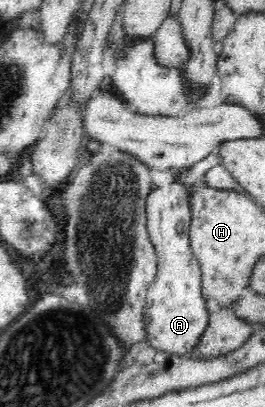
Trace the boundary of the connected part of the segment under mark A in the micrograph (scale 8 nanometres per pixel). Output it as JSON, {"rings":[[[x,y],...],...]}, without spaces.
{"rings":[[[170,169],[170,171],[175,174],[174,182],[168,187],[154,186],[155,189],[152,189],[152,191],[150,191],[150,195],[146,197],[146,228],[148,228],[148,234],[150,234],[150,242],[154,244],[154,250],[156,250],[158,265],[154,281],[152,281],[152,283],[148,286],[147,296],[145,299],[146,307],[144,309],[145,330],[147,333],[149,344],[156,350],[162,350],[168,352],[169,354],[178,354],[181,356],[186,356],[188,353],[192,352],[192,349],[194,349],[194,347],[198,345],[200,337],[202,337],[202,334],[204,333],[204,331],[206,331],[206,327],[208,327],[209,325],[206,300],[204,300],[204,296],[202,296],[201,271],[199,268],[198,260],[194,257],[189,244],[189,227],[191,224],[191,207],[189,202],[190,190],[186,190],[185,187],[178,183],[178,177],[181,173],[184,172],[184,170],[186,169]]]}

